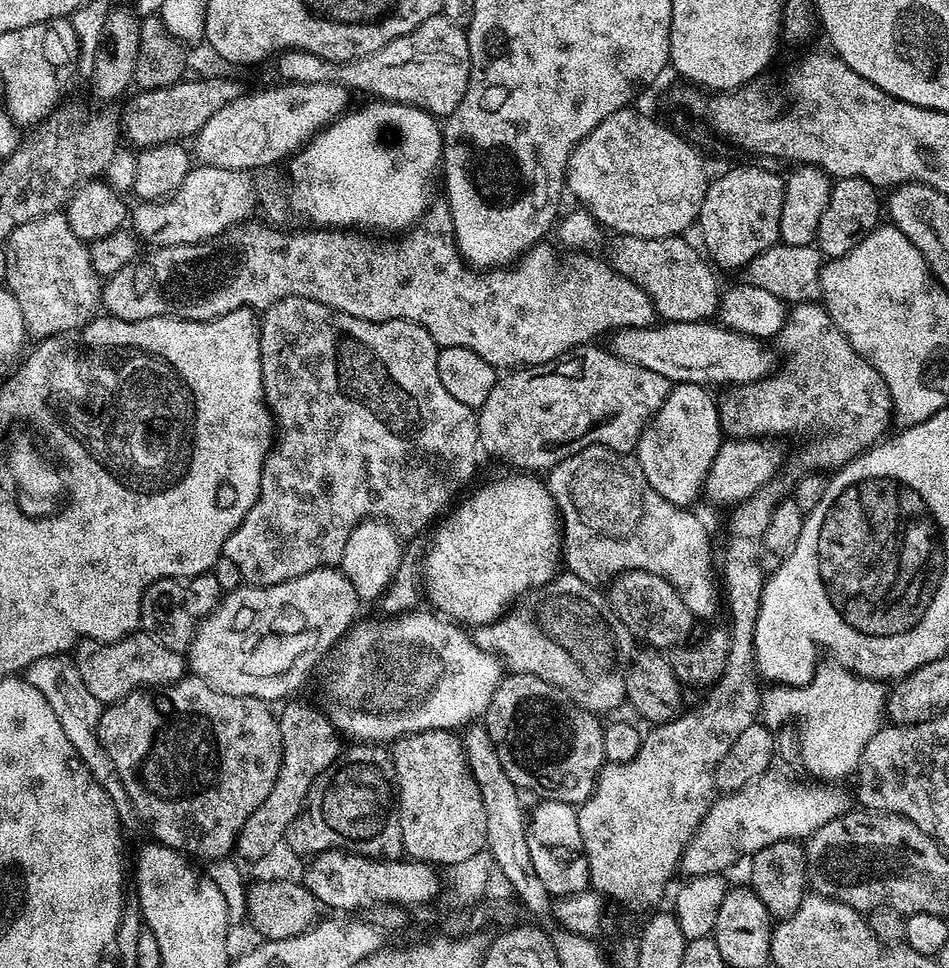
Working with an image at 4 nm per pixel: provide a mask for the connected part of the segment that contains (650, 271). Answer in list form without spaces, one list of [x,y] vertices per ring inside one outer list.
[[[683,235],[663,236],[662,238],[642,238],[641,236],[620,236],[612,244],[612,257],[610,263],[612,269],[620,272],[630,282],[642,286],[646,294],[652,299],[656,308],[657,317],[671,322],[708,322],[717,315],[722,295],[721,285],[716,285],[717,273],[713,265],[702,255],[701,249],[684,241]]]

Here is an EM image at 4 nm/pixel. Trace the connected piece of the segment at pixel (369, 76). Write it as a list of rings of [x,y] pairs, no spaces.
[[[443,14],[427,18],[416,29],[402,34],[393,41],[386,42],[382,50],[374,50],[374,54],[366,54],[357,60],[332,62],[328,72],[318,77],[318,82],[340,84],[342,87],[358,92],[369,92],[369,97],[391,100],[394,104],[412,104],[416,108],[425,108],[437,118],[446,118],[458,110],[458,102],[466,94],[466,86],[470,82],[470,46],[468,33],[463,27],[456,25]]]

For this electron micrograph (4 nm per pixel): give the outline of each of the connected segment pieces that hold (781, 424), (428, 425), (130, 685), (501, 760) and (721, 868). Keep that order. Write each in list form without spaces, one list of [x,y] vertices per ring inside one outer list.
[[[800,302],[787,313],[785,322],[774,337],[774,344],[788,357],[784,369],[773,371],[764,380],[733,387],[719,401],[720,426],[732,438],[781,438],[795,432],[817,432],[804,448],[804,464],[808,470],[839,470],[861,452],[867,452],[894,424],[894,409],[890,390],[870,361],[863,360],[832,321],[832,315],[820,302]]]
[[[287,296],[277,304],[263,309],[260,320],[260,365],[264,403],[278,428],[280,424],[281,432],[275,433],[268,457],[264,459],[258,498],[254,506],[250,506],[244,521],[232,531],[230,538],[226,538],[222,553],[230,558],[230,562],[238,565],[238,570],[242,570],[249,585],[281,584],[315,568],[339,565],[346,538],[350,538],[356,527],[369,518],[379,518],[391,524],[401,538],[416,536],[453,503],[452,495],[475,474],[476,452],[478,453],[477,413],[470,406],[458,402],[458,398],[453,398],[446,386],[442,386],[442,378],[438,378],[438,345],[421,324],[409,320],[363,320],[345,312],[337,312],[334,308],[327,308],[317,300]]]
[[[137,630],[120,640],[82,640],[74,649],[74,659],[78,674],[86,682],[86,687],[104,705],[121,700],[149,686],[173,684],[186,672],[186,660],[175,652],[175,647],[167,648],[158,637],[144,630]]]
[[[512,672],[505,675],[494,690],[488,708],[482,717],[482,725],[492,746],[498,754],[498,763],[506,770],[506,778],[525,793],[537,792],[537,797],[557,800],[563,804],[579,806],[592,795],[594,777],[605,763],[604,739],[600,728],[592,722],[593,717],[562,698],[551,684],[534,674]]]
[[[764,773],[737,791],[713,801],[680,857],[683,875],[691,878],[725,873],[726,868],[737,862],[736,855],[748,858],[774,842],[807,839],[849,811],[847,794],[828,788],[832,786],[808,786],[771,776]]]

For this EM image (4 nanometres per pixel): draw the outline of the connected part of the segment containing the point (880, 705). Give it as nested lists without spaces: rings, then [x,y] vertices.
[[[843,666],[835,667],[817,667],[807,684],[796,692],[784,692],[780,704],[776,704],[776,712],[789,712],[800,727],[800,760],[805,770],[822,776],[826,782],[855,773],[862,750],[881,727],[886,710],[883,683],[858,676]]]

